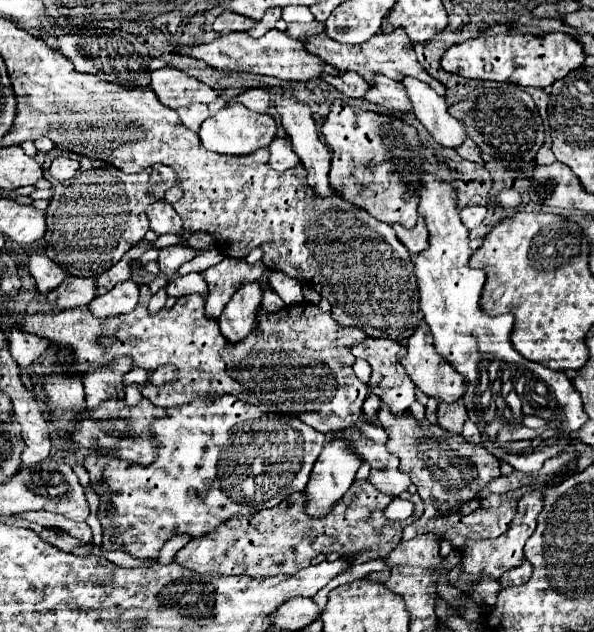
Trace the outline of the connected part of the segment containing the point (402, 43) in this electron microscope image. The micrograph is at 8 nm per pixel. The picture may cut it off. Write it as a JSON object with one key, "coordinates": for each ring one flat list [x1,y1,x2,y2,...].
{"coordinates":[[402,27,394,29,392,33,376,33,366,43,360,43,360,45,344,45,344,43,338,43,338,41,330,39,326,35,326,31,308,35,304,39,304,43,306,43,306,49,310,49,310,53,316,53,320,59,324,59,326,63,334,65,340,71,356,71,360,77,366,77,368,83,374,81,374,75,376,73,382,73,382,75,386,75,390,79,396,79,396,81,400,81,404,75,410,75,410,77,416,77,416,79,420,79,420,81,424,81,428,85,432,85,438,95,444,95,444,85,440,81,436,81,434,77,430,77,422,69,422,65,418,63,416,53,412,49,412,43,406,37,406,31]]}

